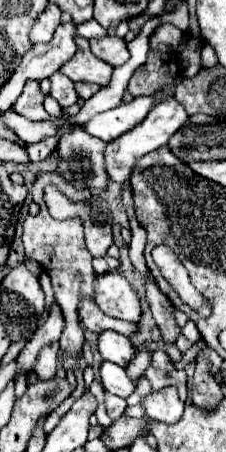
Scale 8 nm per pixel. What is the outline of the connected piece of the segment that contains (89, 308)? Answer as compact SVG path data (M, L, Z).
M80 300L80 306L78 306L78 320L84 328L92 330L92 332L102 332L102 330L114 330L114 332L120 332L124 336L130 336L136 332L136 324L132 322L122 322L118 318L110 318L106 316L98 306L96 302L92 300Z

